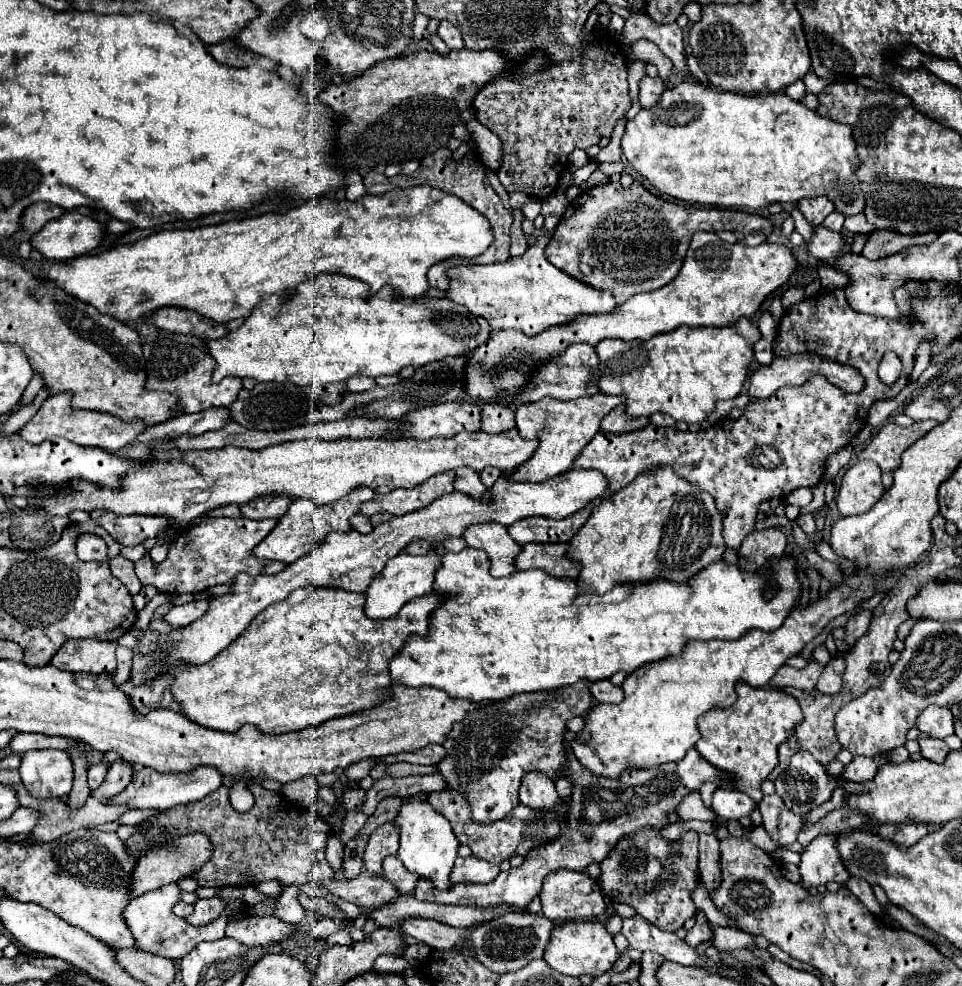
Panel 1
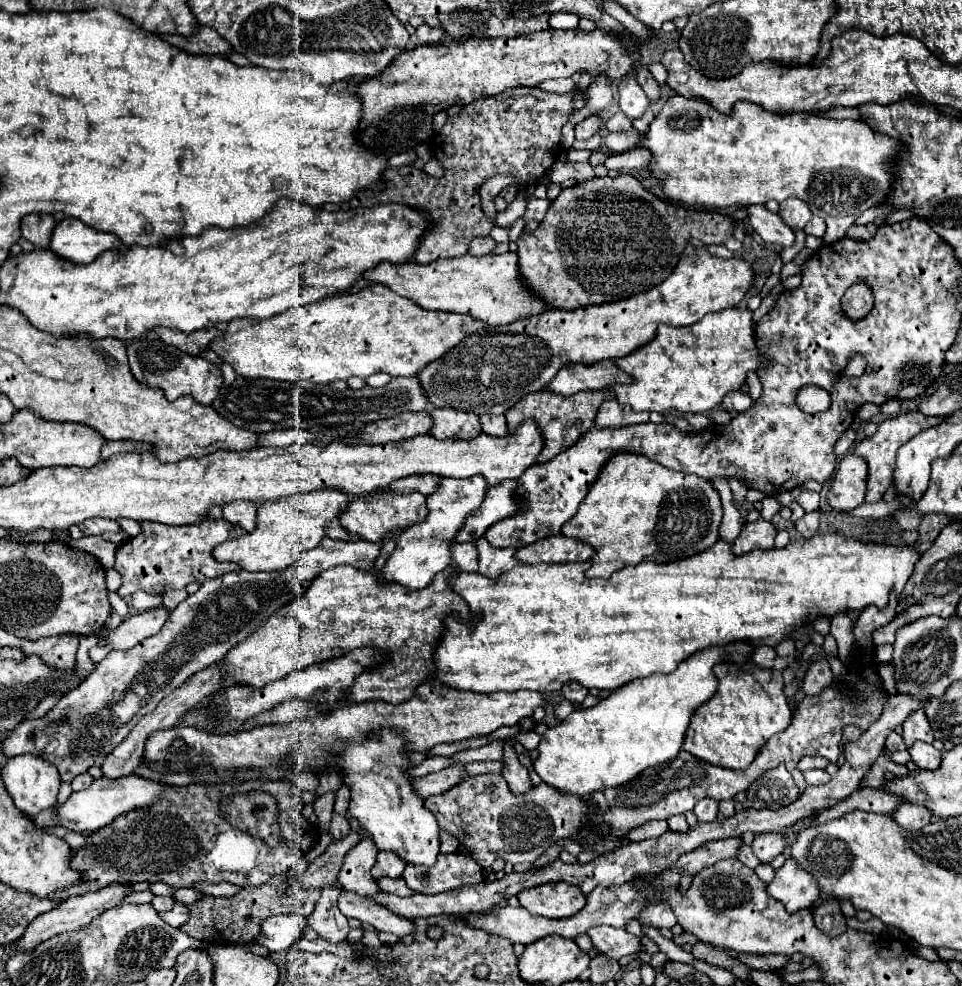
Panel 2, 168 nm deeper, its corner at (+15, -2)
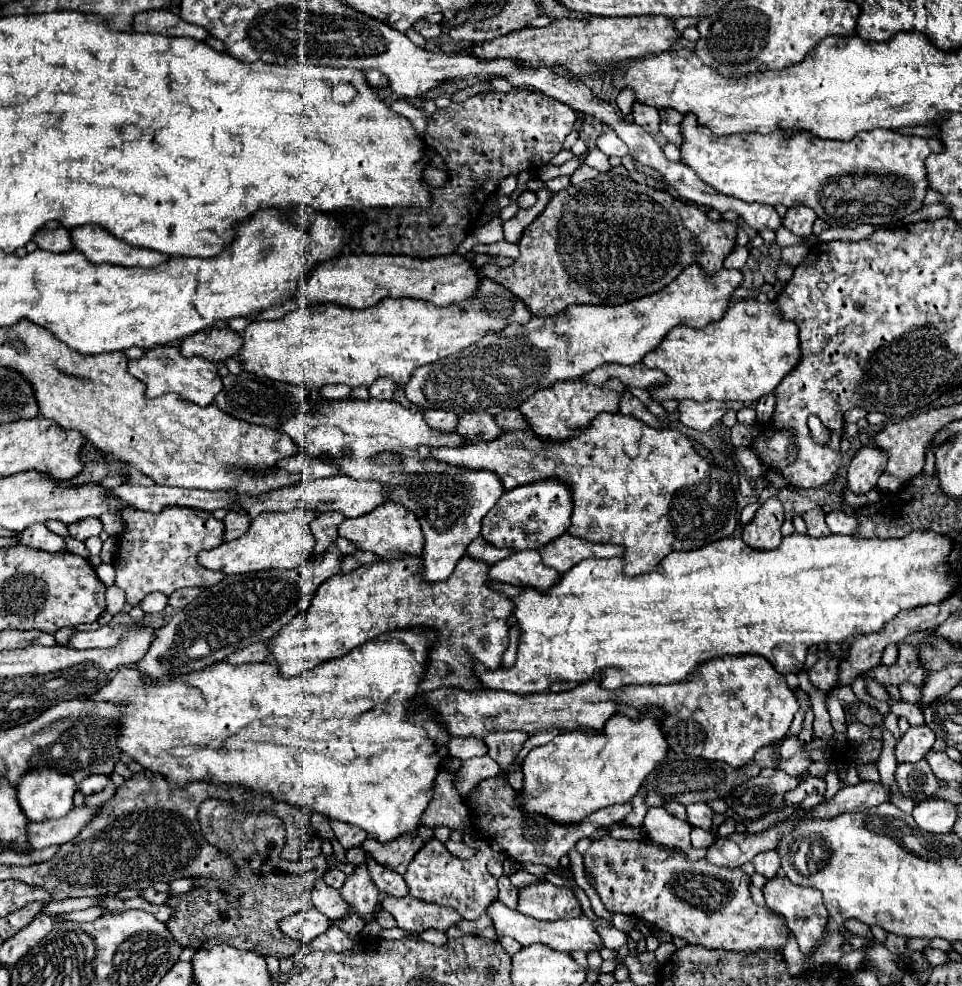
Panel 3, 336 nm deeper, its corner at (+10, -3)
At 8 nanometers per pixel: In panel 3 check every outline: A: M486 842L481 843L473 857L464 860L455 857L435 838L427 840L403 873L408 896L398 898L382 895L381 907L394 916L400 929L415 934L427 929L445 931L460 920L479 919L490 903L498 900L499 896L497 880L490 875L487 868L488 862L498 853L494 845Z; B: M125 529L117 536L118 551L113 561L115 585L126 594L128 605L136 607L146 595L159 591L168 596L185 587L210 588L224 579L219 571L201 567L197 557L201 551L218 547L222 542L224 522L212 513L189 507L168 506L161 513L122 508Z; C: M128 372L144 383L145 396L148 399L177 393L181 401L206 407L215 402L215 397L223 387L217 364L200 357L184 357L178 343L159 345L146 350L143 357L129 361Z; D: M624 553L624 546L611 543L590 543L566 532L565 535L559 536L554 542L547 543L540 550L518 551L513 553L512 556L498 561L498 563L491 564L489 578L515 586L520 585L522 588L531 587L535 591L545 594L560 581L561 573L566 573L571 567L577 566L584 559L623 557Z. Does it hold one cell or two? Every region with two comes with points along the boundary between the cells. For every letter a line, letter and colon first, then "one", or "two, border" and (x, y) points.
A: two, border (408, 896), (425, 902), (449, 906), (462, 919)
B: one
C: one
D: two, border (539, 550), (541, 560), (560, 574)

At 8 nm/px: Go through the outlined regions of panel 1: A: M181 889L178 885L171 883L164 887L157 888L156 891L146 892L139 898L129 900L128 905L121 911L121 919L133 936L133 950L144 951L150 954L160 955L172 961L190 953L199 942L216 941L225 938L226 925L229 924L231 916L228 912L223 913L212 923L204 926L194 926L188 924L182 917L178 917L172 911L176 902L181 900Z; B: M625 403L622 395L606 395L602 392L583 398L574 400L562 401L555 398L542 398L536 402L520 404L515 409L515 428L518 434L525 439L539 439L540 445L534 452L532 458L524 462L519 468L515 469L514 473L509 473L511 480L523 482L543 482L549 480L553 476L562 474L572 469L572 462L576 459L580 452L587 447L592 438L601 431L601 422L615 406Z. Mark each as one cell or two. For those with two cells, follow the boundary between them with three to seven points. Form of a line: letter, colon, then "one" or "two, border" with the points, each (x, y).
A: one
B: one

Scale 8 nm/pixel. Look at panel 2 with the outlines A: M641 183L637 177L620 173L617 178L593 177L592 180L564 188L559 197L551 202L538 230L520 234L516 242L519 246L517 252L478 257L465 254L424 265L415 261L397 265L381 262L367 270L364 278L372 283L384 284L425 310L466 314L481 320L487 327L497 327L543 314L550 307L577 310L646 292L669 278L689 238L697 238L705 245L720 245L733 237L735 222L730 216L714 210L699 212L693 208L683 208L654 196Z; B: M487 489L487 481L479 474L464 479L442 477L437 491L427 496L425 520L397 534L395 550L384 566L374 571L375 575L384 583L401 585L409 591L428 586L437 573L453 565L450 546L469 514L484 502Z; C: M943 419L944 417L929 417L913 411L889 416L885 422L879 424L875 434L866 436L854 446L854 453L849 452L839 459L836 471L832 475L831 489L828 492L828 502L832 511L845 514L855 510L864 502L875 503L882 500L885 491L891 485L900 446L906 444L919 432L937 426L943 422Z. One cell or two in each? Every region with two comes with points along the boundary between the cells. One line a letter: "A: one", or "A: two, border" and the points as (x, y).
A: two, border (516, 252), (518, 268), (522, 278), (549, 307)
B: one
C: two, border (853, 453), (859, 456), (867, 466), (865, 501)

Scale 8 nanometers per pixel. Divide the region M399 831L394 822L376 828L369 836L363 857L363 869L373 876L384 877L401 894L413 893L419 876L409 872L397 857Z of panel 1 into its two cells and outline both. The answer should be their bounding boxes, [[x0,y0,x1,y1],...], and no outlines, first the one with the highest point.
[[363,822,399,877],[383,855,419,894]]

